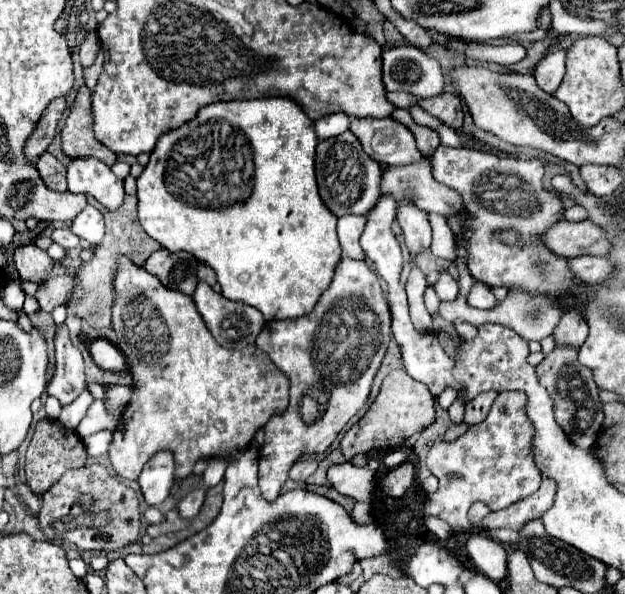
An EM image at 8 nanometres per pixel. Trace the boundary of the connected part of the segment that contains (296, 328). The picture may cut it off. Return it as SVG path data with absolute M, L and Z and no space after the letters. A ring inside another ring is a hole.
M343 258L335 270L331 286L321 294L311 314L297 320L267 322L263 326L261 334L257 336L257 346L267 352L273 364L291 380L289 408L281 416L271 418L263 428L265 446L261 446L259 450L259 488L265 500L275 500L281 494L287 472L303 452L325 454L343 426L357 414L357 410L365 406L373 376L377 374L391 340L389 324L389 304L381 290L377 274L363 260ZM341 300L347 300L349 308L345 306L343 310L337 310L339 306L335 304L339 304ZM349 302L357 310L351 310ZM321 376L323 390L329 394L329 408L315 422L307 424L299 414L299 402L307 388L321 384Z

